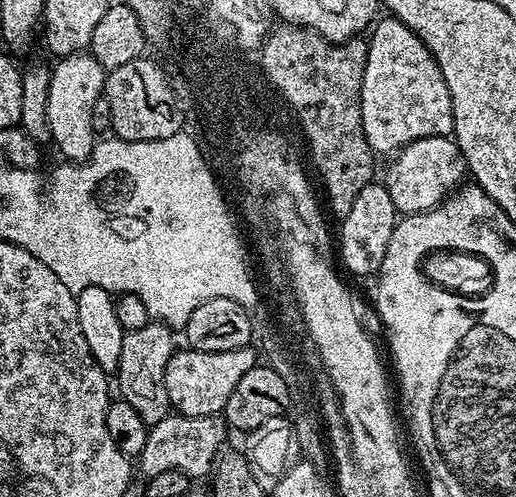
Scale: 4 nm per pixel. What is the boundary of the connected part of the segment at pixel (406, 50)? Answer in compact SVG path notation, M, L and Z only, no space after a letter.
M379 19L368 36L362 83L362 125L364 138L372 151L396 154L420 138L450 136L454 130L454 115L438 59L404 22L385 19Z

